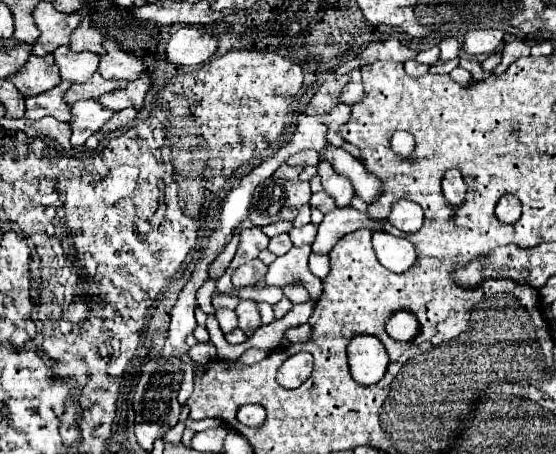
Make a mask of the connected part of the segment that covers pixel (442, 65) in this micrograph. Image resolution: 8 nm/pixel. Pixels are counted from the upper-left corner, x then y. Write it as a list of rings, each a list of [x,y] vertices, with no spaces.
[[[454,59],[454,61],[436,61],[434,65],[430,65],[430,73],[446,75],[446,73],[450,73],[452,69],[456,69],[458,63],[460,63],[460,59]]]

